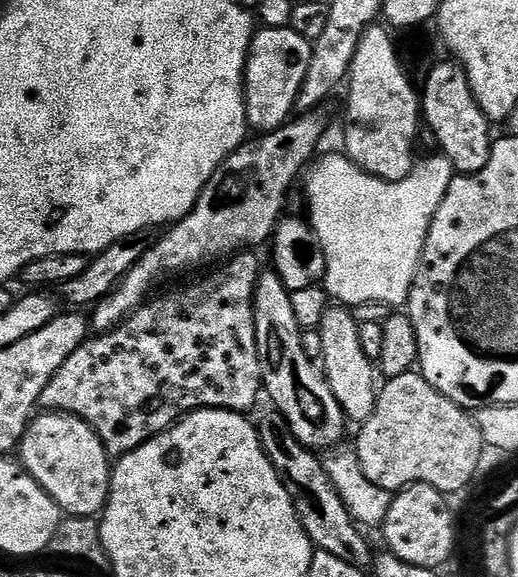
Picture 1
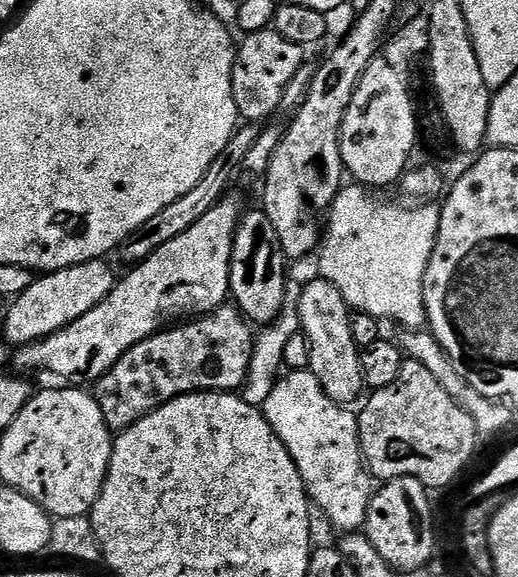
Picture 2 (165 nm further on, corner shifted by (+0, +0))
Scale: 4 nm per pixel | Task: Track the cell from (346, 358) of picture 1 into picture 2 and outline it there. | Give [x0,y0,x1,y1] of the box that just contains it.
[298,279,366,406]

